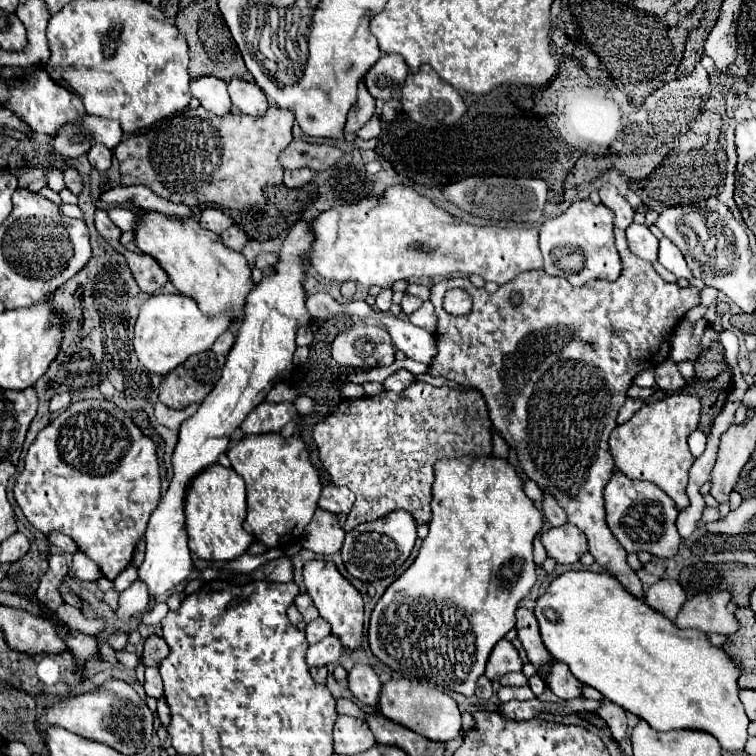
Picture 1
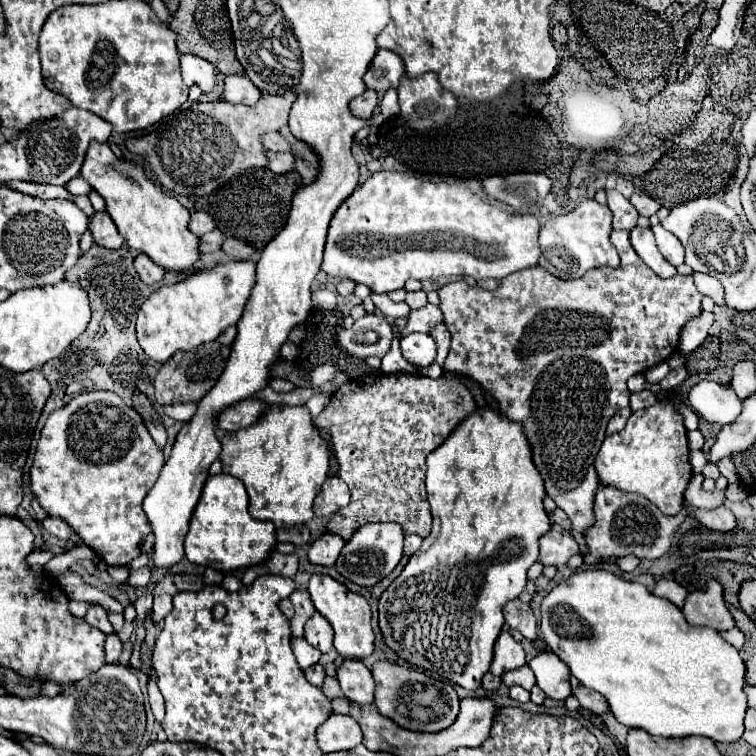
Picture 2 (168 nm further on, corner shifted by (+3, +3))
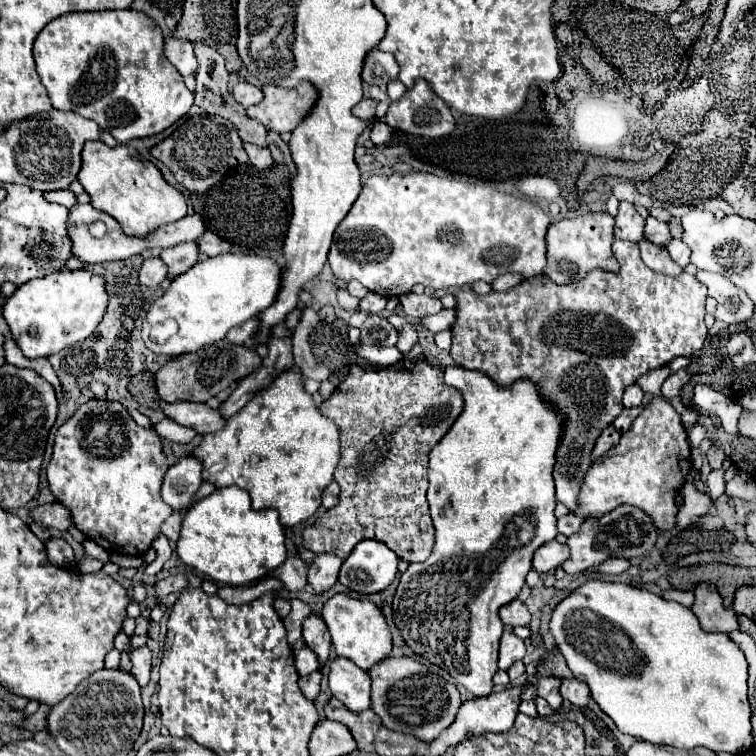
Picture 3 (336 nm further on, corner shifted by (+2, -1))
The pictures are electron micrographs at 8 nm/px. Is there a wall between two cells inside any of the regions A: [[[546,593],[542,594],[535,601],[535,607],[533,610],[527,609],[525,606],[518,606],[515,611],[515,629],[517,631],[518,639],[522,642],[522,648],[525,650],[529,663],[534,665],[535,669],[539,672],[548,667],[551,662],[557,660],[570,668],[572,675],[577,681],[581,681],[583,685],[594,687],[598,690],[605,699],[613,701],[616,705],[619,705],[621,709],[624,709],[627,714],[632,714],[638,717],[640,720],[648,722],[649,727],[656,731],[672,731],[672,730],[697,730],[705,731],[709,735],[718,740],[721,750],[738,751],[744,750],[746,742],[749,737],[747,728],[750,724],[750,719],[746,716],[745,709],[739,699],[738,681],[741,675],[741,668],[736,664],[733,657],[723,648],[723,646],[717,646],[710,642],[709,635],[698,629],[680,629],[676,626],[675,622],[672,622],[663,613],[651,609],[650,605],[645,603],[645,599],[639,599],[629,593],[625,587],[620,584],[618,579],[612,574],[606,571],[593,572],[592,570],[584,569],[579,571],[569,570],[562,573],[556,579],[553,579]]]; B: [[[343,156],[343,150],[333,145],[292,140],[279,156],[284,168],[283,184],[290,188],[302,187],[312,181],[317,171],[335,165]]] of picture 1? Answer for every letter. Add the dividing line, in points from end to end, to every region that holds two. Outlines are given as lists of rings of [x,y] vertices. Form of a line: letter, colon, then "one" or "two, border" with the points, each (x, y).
A: two, border (533, 610), (541, 640), (554, 660)
B: two, border (284, 170), (286, 168), (293, 169), (306, 166), (315, 172)

